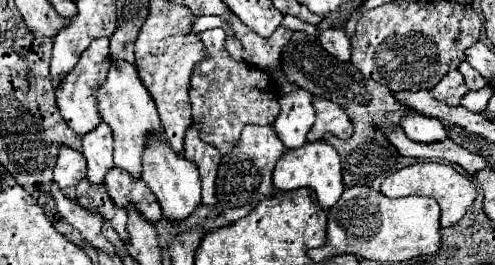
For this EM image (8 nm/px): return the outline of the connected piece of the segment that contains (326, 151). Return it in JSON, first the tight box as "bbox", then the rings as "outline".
{"bbox":[273,141,345,209],"outline":[[[325,141],[305,143],[301,149],[287,149],[273,171],[273,185],[281,191],[291,191],[299,187],[311,187],[317,193],[317,201],[323,209],[331,209],[337,199],[341,197],[345,185],[341,179],[341,163],[339,155],[331,145],[325,145]]]}

